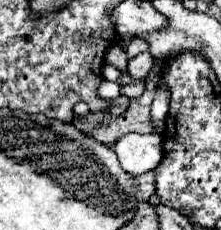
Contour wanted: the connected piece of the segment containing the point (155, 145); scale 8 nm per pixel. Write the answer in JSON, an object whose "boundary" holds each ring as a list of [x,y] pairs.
{"boundary":[[[157,132],[125,134],[117,140],[113,150],[117,152],[121,168],[131,176],[139,176],[159,166],[163,158],[163,136]]]}

